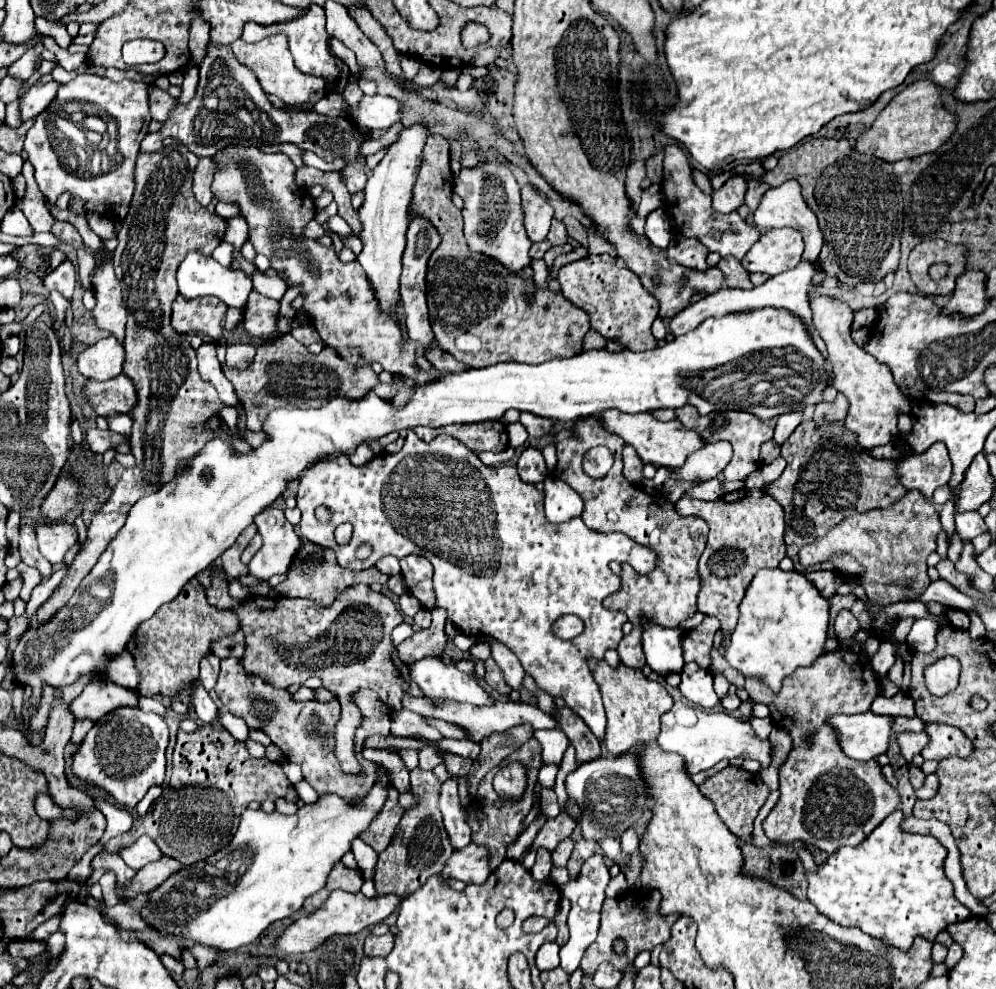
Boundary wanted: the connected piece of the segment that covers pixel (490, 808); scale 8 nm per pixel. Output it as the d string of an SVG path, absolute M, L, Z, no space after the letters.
M494 770L488 772L482 778L482 782L478 786L478 792L476 792L476 802L480 804L480 808L482 808L482 812L486 816L480 820L480 830L472 834L472 842L478 844L478 846L488 848L488 866L490 866L490 870L496 870L504 862L504 858L506 858L506 848L510 844L514 844L516 838L524 832L524 818L526 818L526 814L532 808L534 792L530 792L530 798L522 798L516 804L504 804L504 800L500 800L496 796L494 788L492 788L492 778L494 778Z

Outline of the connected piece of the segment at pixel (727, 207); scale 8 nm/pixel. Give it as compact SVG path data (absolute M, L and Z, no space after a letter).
M730 178L720 190L712 192L712 208L720 214L730 214L744 204L748 184L744 178Z

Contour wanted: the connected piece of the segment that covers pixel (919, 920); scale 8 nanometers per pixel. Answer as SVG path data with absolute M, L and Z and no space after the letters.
M900 810L892 812L884 824L880 824L880 828L876 828L876 832L872 832L872 836L868 836L868 840L864 840L864 844L852 848L852 846L844 846L840 848L836 854L826 854L826 852L820 852L818 848L810 848L814 854L816 854L816 860L820 860L818 864L818 874L806 874L808 876L808 900L820 910L820 914L824 914L826 918L830 918L834 924L840 924L840 926L848 926L848 928L860 928L862 932L866 932L868 936L876 936L876 938L882 938L882 940L888 940L888 944L896 944L898 948L910 948L912 946L912 940L916 936L924 936L926 940L934 940L938 932L942 932L948 924L954 924L954 922L960 922L960 920L968 920L972 916L972 912L962 906L956 898L954 898L954 890L952 890L952 882L946 878L944 874L944 860L946 860L946 848L934 838L934 836L920 836L920 834L908 834L900 828L900 822L904 820L904 814Z

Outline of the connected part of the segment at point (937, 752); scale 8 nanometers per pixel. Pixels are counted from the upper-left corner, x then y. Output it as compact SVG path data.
M926 722L924 732L928 734L930 742L922 750L924 760L944 760L948 756L968 756L972 752L972 742L960 732L960 728L950 724Z

